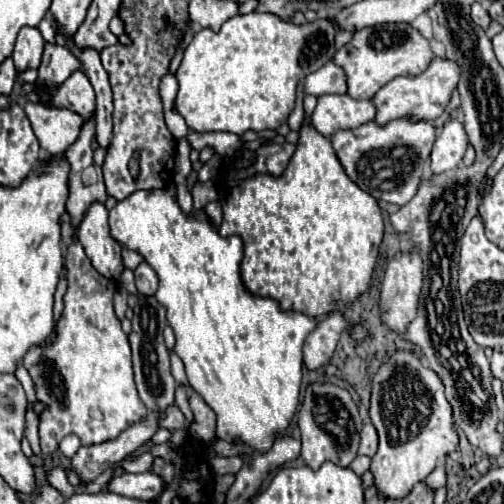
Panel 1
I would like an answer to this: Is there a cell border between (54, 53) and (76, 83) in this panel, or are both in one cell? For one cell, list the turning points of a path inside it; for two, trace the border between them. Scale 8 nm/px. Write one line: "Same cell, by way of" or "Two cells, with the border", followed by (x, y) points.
Two cells, with the border (52, 107), (54, 91), (60, 88), (60, 85), (72, 73), (83, 71)

